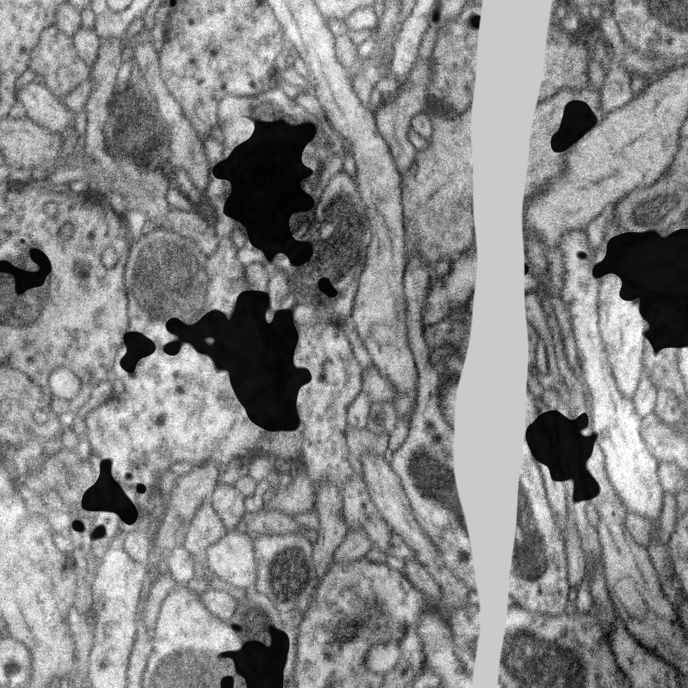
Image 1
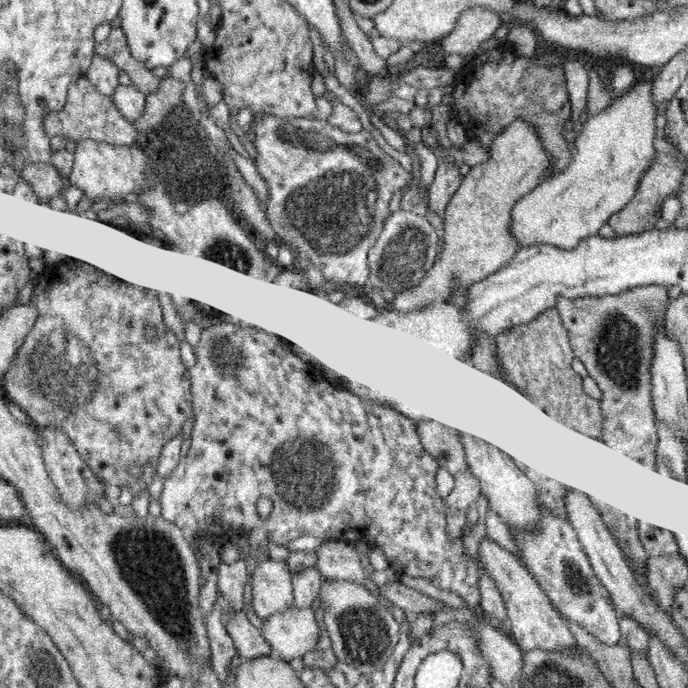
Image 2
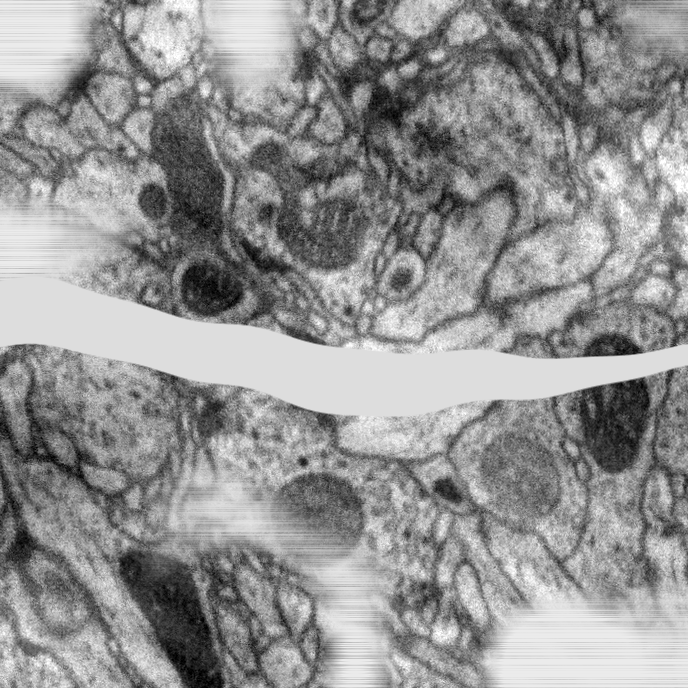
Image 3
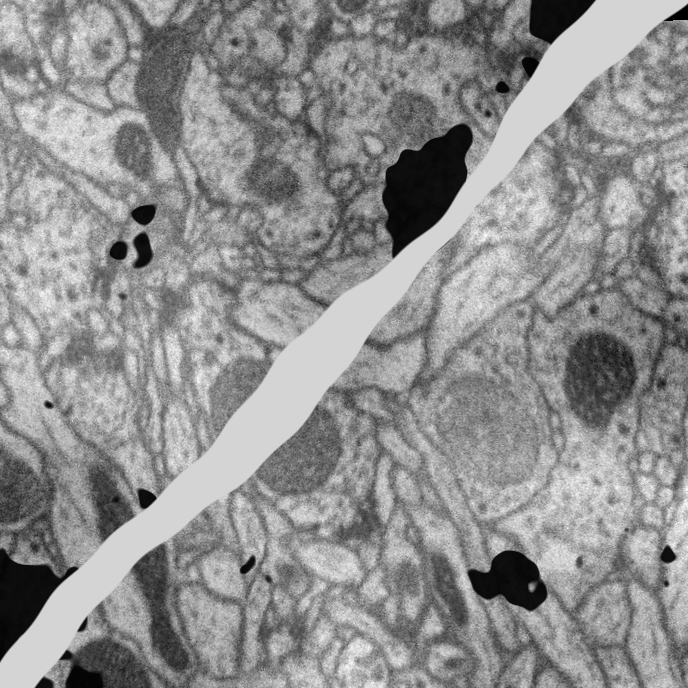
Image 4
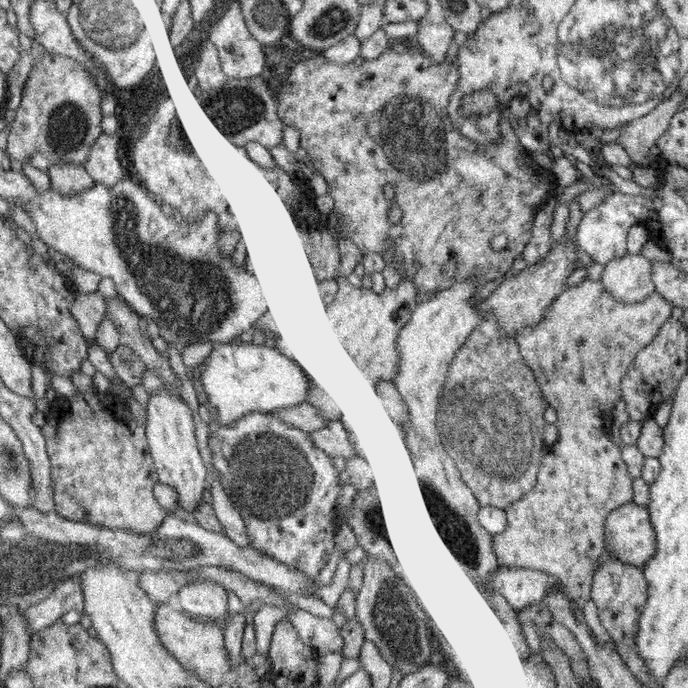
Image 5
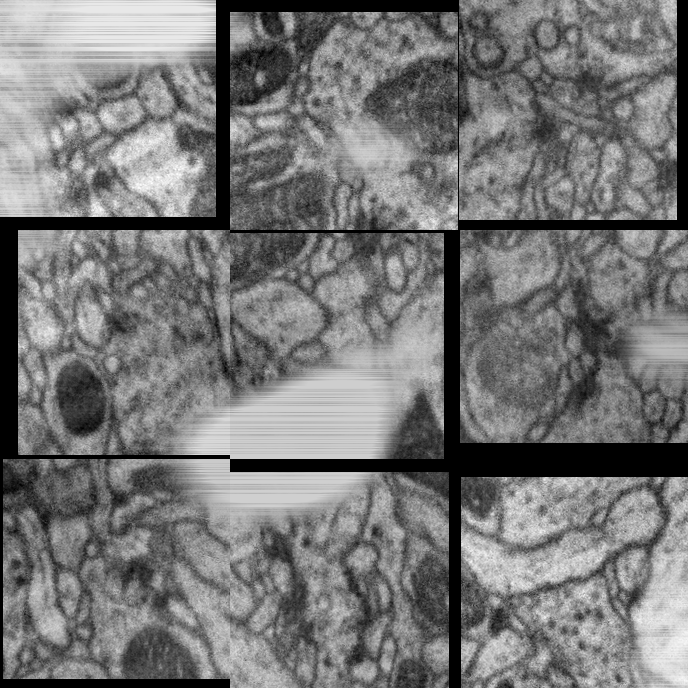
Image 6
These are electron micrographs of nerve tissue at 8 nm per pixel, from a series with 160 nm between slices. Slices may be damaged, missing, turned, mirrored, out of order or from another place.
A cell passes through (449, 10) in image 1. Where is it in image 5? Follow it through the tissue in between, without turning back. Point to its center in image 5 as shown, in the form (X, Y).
(435, 34)

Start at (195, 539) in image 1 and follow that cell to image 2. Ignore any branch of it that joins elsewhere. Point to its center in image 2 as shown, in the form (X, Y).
(273, 586)

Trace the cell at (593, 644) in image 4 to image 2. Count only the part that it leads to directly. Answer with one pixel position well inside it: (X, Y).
(667, 573)

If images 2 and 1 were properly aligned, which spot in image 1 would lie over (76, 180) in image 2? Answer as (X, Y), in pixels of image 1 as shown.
(27, 128)

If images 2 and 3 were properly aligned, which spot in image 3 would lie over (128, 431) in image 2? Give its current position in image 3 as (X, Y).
(139, 459)

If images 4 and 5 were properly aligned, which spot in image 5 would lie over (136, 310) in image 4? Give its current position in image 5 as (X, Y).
(136, 382)

